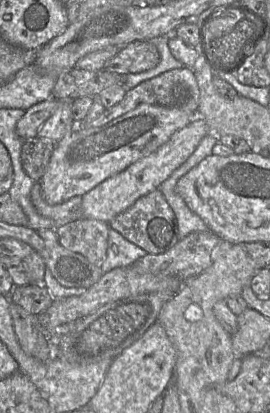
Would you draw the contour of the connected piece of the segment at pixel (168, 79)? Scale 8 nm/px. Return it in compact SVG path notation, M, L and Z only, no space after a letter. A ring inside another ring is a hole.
M184 66L179 69L172 69L152 79L143 81L132 89L126 90L125 96L120 103L110 108L106 108L100 116L95 118L95 120L88 122L83 120L80 121L79 124L72 122L72 131L76 131L82 128L102 126L111 120L133 110L135 107L142 103L178 108L188 113L197 115L199 98L200 92L192 68Z

